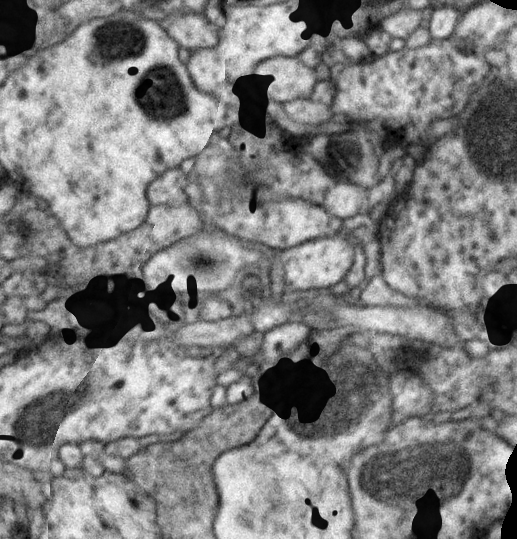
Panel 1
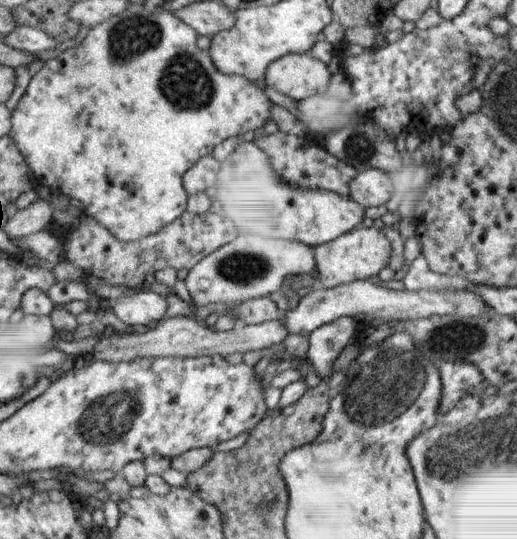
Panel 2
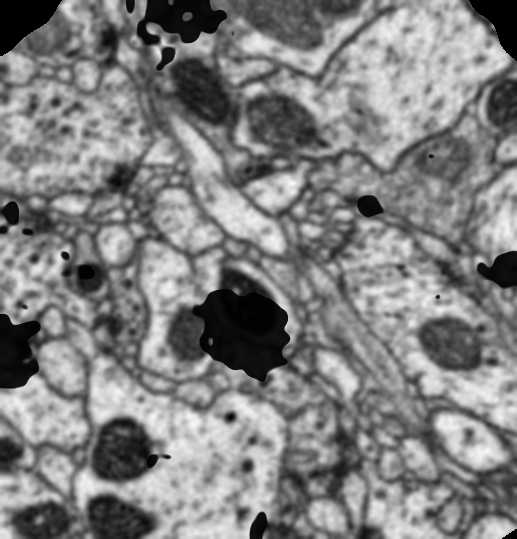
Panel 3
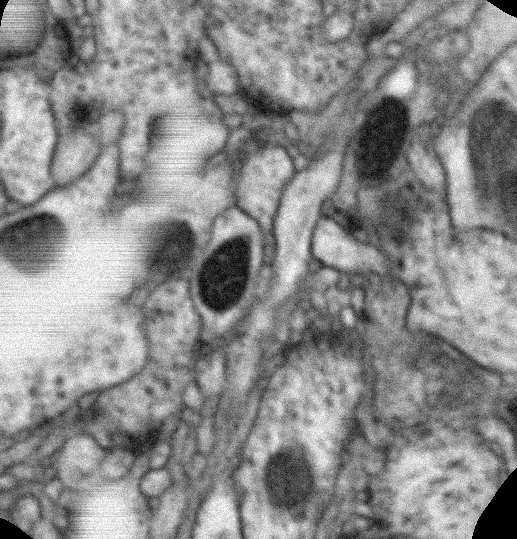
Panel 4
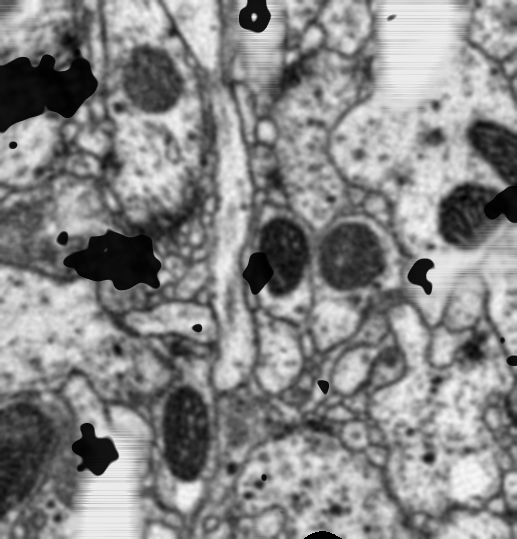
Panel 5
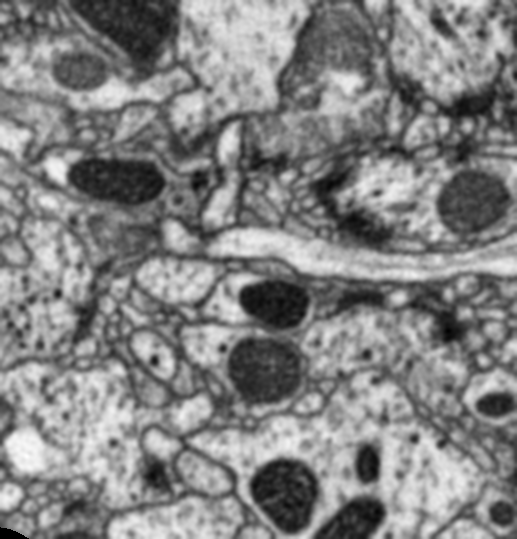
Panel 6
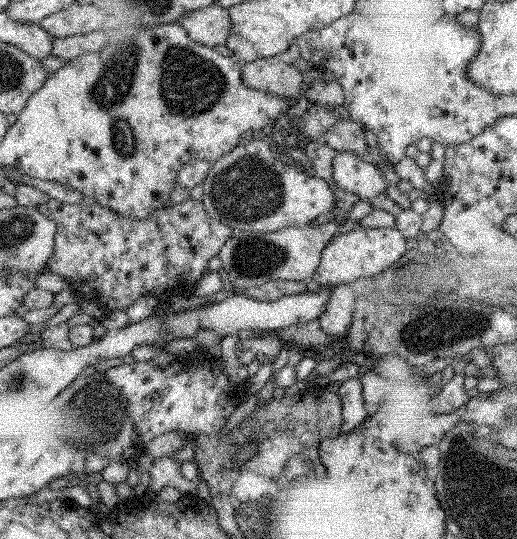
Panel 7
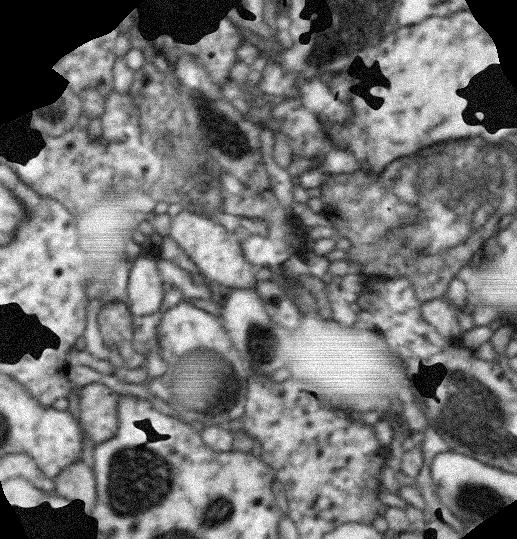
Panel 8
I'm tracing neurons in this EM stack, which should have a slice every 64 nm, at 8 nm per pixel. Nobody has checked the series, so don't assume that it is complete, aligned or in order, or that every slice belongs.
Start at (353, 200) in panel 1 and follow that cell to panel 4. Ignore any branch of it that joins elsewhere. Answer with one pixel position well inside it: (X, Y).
(207, 138)

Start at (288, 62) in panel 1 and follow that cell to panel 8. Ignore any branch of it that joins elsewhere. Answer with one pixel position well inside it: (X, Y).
(97, 404)

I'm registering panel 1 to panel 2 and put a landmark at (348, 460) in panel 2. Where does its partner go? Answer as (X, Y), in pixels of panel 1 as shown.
(283, 467)

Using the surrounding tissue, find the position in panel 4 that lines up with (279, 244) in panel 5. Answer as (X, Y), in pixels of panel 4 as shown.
(224, 287)

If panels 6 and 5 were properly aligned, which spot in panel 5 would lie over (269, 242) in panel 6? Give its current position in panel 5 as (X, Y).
(224, 267)

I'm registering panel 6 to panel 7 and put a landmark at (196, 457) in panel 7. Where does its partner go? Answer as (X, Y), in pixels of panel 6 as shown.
(396, 133)

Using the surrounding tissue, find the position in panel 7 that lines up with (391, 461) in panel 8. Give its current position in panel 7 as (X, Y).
(88, 320)

